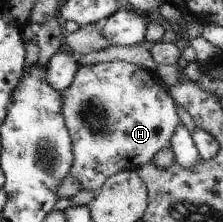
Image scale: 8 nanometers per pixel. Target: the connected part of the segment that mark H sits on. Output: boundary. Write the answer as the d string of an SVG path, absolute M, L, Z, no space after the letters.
M122 60L79 65L73 83L60 92L63 95L63 114L73 140L75 162L69 173L81 182L81 188L98 193L107 180L120 171L138 170L152 162L160 149L171 146L174 129L182 123L178 120L172 98L162 88L158 77L150 76L135 64Z

